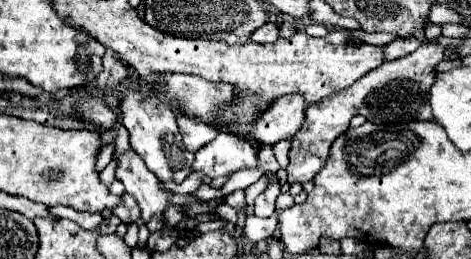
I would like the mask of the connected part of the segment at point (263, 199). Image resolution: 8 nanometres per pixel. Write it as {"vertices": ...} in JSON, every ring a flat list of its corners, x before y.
{"vertices":[[265,172,265,178,269,178,271,184,255,202,255,216,261,216,261,218,269,218,271,214,275,214,275,200,281,194,281,182,277,180,277,174]]}

